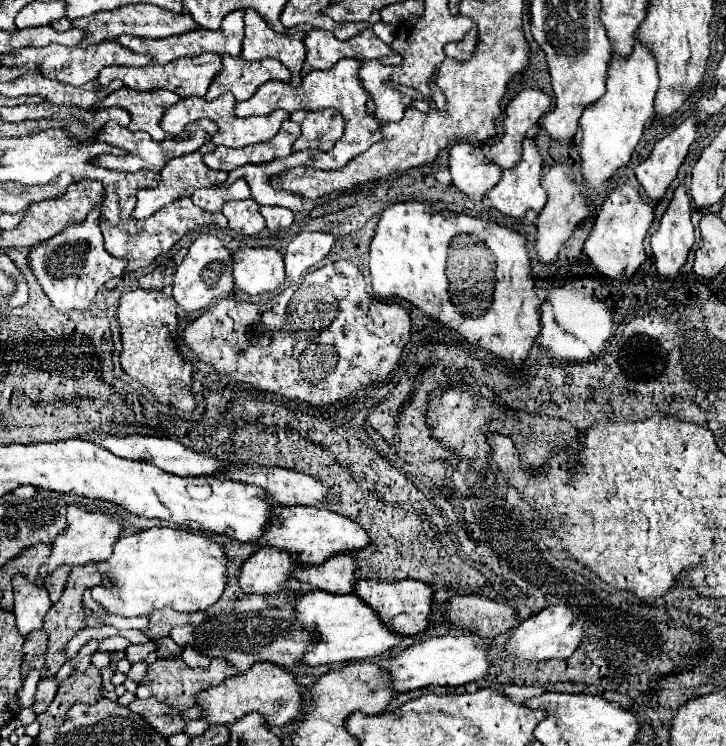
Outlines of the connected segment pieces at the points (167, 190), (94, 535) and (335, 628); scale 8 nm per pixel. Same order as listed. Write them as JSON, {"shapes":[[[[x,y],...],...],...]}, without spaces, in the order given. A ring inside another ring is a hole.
{"shapes":[[[[209,142],[209,144],[201,146],[197,152],[191,152],[191,154],[177,156],[177,158],[169,160],[165,164],[165,168],[161,170],[161,182],[159,182],[159,186],[147,188],[147,190],[143,190],[143,192],[137,194],[137,208],[133,210],[133,216],[135,218],[147,218],[153,212],[157,212],[159,208],[163,208],[165,204],[171,204],[171,202],[175,202],[179,198],[191,196],[197,188],[209,188],[209,186],[215,186],[215,184],[223,184],[227,180],[227,172],[211,170],[211,168],[205,168],[205,164],[203,164],[203,154],[211,152],[213,148],[215,146]]],[[[67,506],[67,532],[59,534],[57,540],[53,542],[53,550],[51,556],[47,560],[47,564],[41,568],[41,578],[49,572],[53,572],[59,564],[69,564],[69,566],[77,566],[77,564],[89,564],[89,562],[101,562],[107,560],[111,556],[113,544],[115,540],[121,538],[123,526],[119,524],[117,518],[109,516],[109,514],[101,514],[101,512],[87,512],[79,506]]],[[[313,590],[297,600],[295,610],[301,626],[305,626],[309,632],[315,632],[317,636],[303,658],[303,662],[309,666],[371,660],[373,656],[381,656],[393,650],[405,640],[403,634],[397,634],[387,624],[383,624],[383,620],[377,618],[377,612],[373,612],[373,608],[369,608],[355,594],[331,594]]]]}

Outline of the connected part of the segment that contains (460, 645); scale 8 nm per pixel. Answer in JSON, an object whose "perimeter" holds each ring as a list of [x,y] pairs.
{"perimeter":[[[461,632],[417,642],[407,650],[401,650],[397,658],[391,658],[391,664],[385,670],[393,676],[391,686],[397,692],[409,692],[425,686],[461,686],[467,682],[475,682],[487,678],[489,668],[491,662],[485,644],[475,644],[473,634]]]}

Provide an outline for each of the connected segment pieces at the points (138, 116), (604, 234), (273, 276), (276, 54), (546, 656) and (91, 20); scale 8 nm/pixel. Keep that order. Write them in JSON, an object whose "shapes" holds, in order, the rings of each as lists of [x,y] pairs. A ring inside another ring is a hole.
{"shapes":[[[[121,88],[121,90],[115,90],[109,98],[101,100],[99,104],[95,104],[93,110],[123,108],[131,116],[131,122],[127,126],[131,132],[143,130],[143,132],[151,134],[153,140],[165,140],[165,138],[169,138],[169,134],[165,134],[159,128],[159,120],[161,120],[163,108],[175,104],[177,100],[179,100],[179,96],[169,92],[169,90],[137,92],[137,90]]],[[[617,186],[603,200],[601,214],[597,214],[593,230],[585,240],[585,254],[603,276],[611,276],[615,280],[631,278],[647,258],[643,240],[653,218],[653,208],[641,198],[641,194],[633,186]]],[[[271,246],[267,248],[245,248],[233,254],[233,278],[235,286],[247,294],[263,294],[273,292],[285,282],[285,268],[283,268],[283,254]]],[[[245,10],[245,38],[241,58],[243,60],[275,58],[283,62],[291,72],[289,84],[297,88],[297,84],[301,84],[301,68],[305,62],[303,36],[305,34],[277,34],[263,22],[263,18],[257,12]]],[[[547,606],[539,614],[527,618],[523,624],[519,624],[509,642],[505,644],[505,652],[509,658],[523,658],[523,660],[551,660],[551,658],[569,658],[577,646],[583,642],[585,628],[581,624],[581,618],[569,608],[569,606]]],[[[127,4],[109,12],[95,12],[93,16],[85,16],[85,18],[77,18],[77,20],[69,20],[69,18],[61,18],[61,20],[53,20],[53,24],[49,24],[51,28],[63,32],[69,28],[79,28],[83,30],[87,36],[85,40],[81,40],[81,48],[91,46],[91,44],[99,44],[111,38],[117,38],[121,34],[131,34],[131,36],[141,36],[141,38],[169,38],[173,34],[179,32],[189,32],[193,28],[197,28],[197,24],[191,20],[191,16],[185,14],[175,14],[169,10],[161,10],[157,6],[149,6],[149,4]]]]}

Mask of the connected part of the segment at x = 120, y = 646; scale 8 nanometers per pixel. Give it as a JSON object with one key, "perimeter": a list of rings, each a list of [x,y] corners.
{"perimeter":[[[112,636],[106,638],[105,640],[102,640],[101,643],[99,643],[98,651],[100,652],[125,651],[125,649],[129,645],[130,642],[127,639],[123,637]]]}

